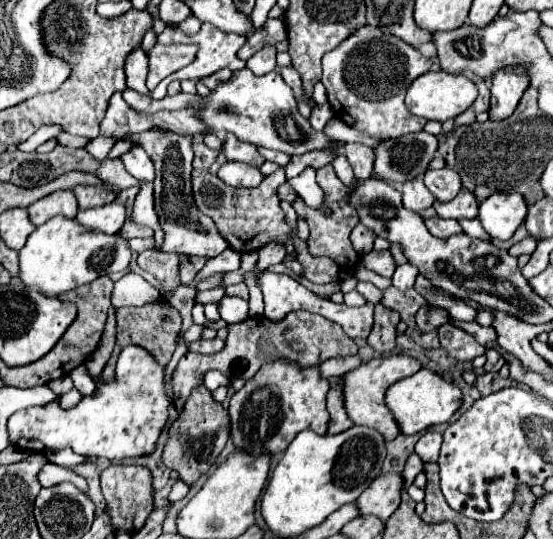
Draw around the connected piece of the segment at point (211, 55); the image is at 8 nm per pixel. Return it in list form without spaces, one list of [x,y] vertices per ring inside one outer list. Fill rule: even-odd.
[[[205,22],[197,34],[185,34],[177,24],[167,24],[165,30],[163,30],[161,36],[159,36],[159,42],[161,42],[161,44],[197,42],[197,44],[199,44],[199,54],[197,54],[197,58],[195,58],[187,68],[175,72],[175,80],[201,80],[201,78],[205,78],[205,76],[215,74],[215,72],[221,70],[221,68],[229,68],[229,70],[233,70],[233,72],[245,68],[245,62],[237,58],[237,50],[245,44],[245,36],[239,36],[239,34],[233,34],[233,32],[223,32],[223,30],[215,28],[215,26],[209,24],[209,22]]]

